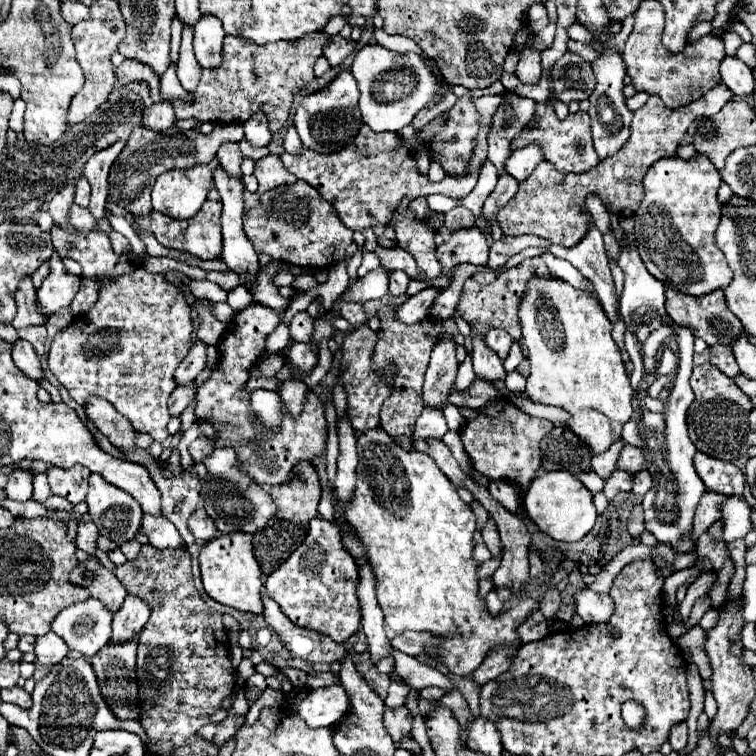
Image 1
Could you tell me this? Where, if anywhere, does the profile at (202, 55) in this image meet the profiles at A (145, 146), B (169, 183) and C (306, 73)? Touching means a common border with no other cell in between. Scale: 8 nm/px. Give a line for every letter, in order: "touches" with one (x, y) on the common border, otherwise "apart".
A: apart
B: apart
C: touches (221, 57)

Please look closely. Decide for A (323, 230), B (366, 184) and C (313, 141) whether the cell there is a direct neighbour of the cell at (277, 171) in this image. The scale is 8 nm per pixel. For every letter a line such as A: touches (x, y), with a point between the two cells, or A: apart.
A: touches (277, 187)
B: touches (286, 168)
C: apart

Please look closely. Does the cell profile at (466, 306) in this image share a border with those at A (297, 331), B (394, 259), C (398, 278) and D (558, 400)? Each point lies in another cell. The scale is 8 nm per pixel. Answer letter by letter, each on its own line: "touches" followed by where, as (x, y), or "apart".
A: apart
B: apart
C: apart
D: touches (522, 298)

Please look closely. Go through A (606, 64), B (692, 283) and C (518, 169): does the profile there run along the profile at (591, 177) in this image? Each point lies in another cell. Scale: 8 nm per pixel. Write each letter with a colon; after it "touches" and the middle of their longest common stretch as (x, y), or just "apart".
A: touches (626, 140)
B: touches (646, 172)
C: touches (531, 172)

